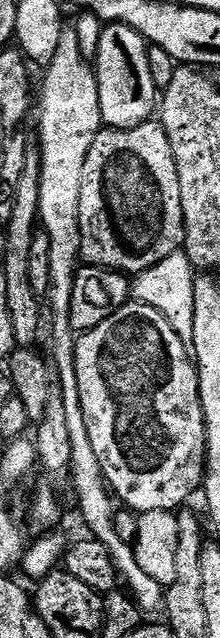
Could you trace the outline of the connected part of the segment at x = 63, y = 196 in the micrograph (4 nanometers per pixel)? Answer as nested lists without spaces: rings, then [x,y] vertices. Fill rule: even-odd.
[[[64,29],[60,38],[60,46],[50,62],[45,66],[47,75],[43,78],[43,87],[37,90],[37,122],[39,118],[39,179],[41,180],[41,204],[39,205],[39,221],[42,233],[49,236],[49,272],[51,273],[51,292],[49,303],[49,334],[51,330],[51,356],[54,373],[57,375],[57,392],[63,401],[65,408],[65,421],[69,427],[69,445],[73,448],[73,460],[71,461],[71,482],[75,486],[75,492],[79,496],[79,510],[83,513],[83,522],[91,529],[90,537],[105,546],[115,563],[115,569],[121,575],[122,581],[127,581],[131,589],[130,597],[140,610],[162,611],[165,606],[165,588],[153,580],[137,564],[135,551],[125,541],[115,527],[117,502],[109,489],[107,481],[101,472],[101,460],[97,460],[97,452],[93,452],[93,444],[89,441],[89,428],[85,428],[85,412],[81,408],[81,392],[77,388],[77,368],[75,367],[75,343],[77,335],[69,320],[69,304],[73,300],[73,284],[75,272],[80,269],[81,259],[81,228],[79,227],[79,209],[81,208],[81,176],[85,172],[85,160],[89,156],[89,148],[99,139],[99,131],[104,129],[105,123],[101,116],[101,104],[99,103],[99,85],[95,79],[95,71],[89,65],[88,59],[81,56],[81,48],[77,44],[77,36],[74,29]]]

